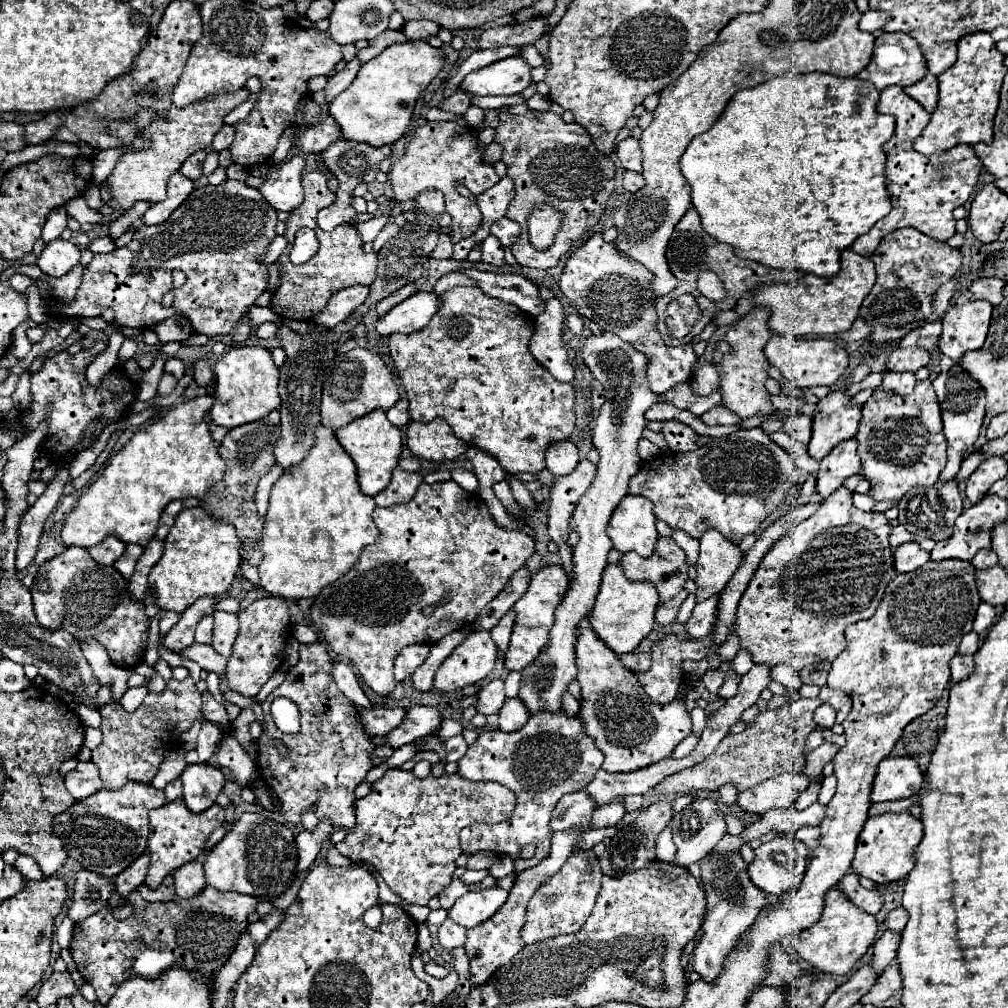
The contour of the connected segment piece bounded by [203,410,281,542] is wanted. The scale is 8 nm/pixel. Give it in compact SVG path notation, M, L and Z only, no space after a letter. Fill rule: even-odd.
M273 410L259 422L251 422L247 426L229 430L223 444L219 446L219 456L227 464L225 478L219 484L215 484L215 488L207 498L203 498L203 508L213 518L233 524L243 542L245 538L251 538L255 542L255 538L261 536L263 522L259 520L257 508L255 508L255 488L259 478L267 474L275 464L273 448L275 448L275 442L279 440L279 422L281 422L281 414L279 410Z

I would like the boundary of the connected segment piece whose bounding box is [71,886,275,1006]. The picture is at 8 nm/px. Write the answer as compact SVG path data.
M205 886L197 896L175 898L169 902L147 902L137 890L123 898L113 890L109 906L133 904L135 914L119 922L109 908L101 908L83 922L77 922L71 940L71 956L81 976L95 988L97 1000L103 1006L125 980L135 976L157 978L167 972L167 968L181 966L189 972L201 972L211 982L233 954L241 934L247 930L247 916L255 912L259 902L273 900L275 896L255 898L237 892L219 892L211 886Z

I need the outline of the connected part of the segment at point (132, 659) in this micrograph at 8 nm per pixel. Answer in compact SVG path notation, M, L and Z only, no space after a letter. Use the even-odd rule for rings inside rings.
M71 546L63 554L51 558L43 566L39 566L37 574L33 578L31 594L33 594L33 606L35 606L37 622L43 628L65 630L65 632L73 634L73 638L77 638L79 642L83 642L85 638L97 640L101 646L105 646L105 650L109 652L109 658L115 666L135 668L137 664L143 662L147 636L149 636L149 618L145 614L145 604L131 598L129 582L113 566L97 564L85 548Z

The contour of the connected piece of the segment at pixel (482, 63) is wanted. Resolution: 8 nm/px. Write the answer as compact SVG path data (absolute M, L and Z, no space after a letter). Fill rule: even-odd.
M499 46L499 48L491 48L491 50L477 50L477 52L473 52L473 54L457 68L455 76L451 76L451 78L447 80L445 90L451 90L451 92L459 90L459 84L463 82L463 78L465 78L469 72L481 70L481 68L485 68L485 66L497 62L497 60L503 60L503 58L507 58L507 56L517 54L517 52L519 52L519 48L511 48L511 46Z

